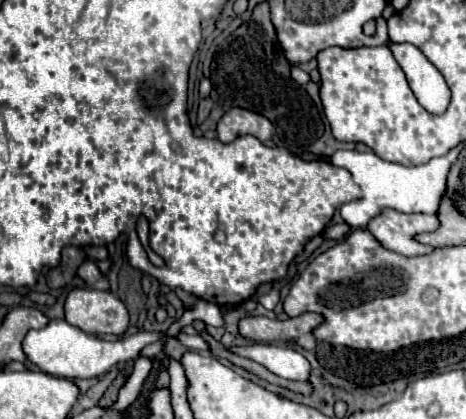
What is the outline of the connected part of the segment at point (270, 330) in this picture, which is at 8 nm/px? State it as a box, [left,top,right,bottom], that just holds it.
[241,312,325,350]

